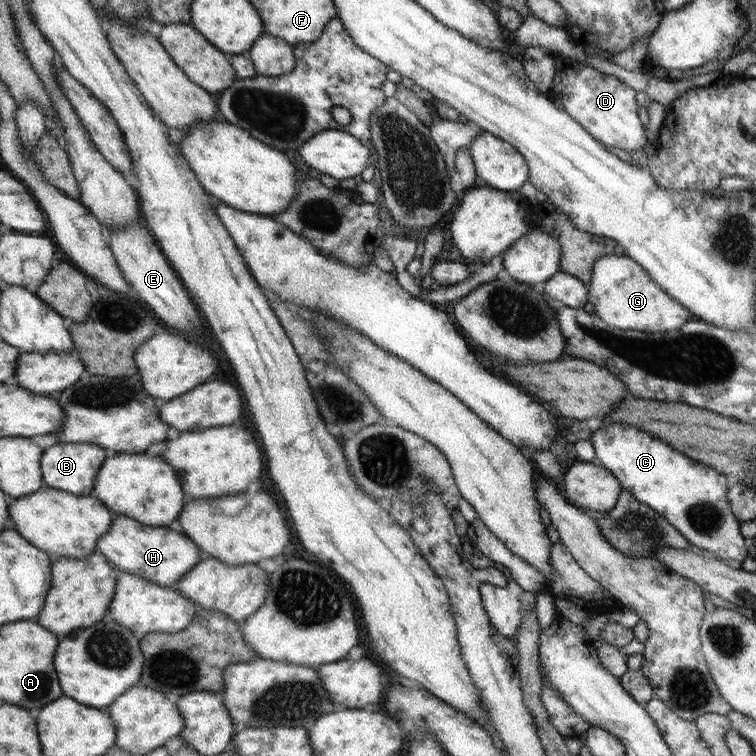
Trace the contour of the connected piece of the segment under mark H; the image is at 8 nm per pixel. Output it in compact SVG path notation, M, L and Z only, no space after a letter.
M123 514L112 519L111 530L103 534L98 547L98 551L118 571L142 576L144 580L166 587L182 582L202 554L196 544L175 526L146 526Z

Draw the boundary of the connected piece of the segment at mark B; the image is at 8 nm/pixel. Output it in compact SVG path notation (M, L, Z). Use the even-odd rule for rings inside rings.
M58 442L43 450L44 487L57 488L76 496L94 494L95 476L109 453L98 444Z

